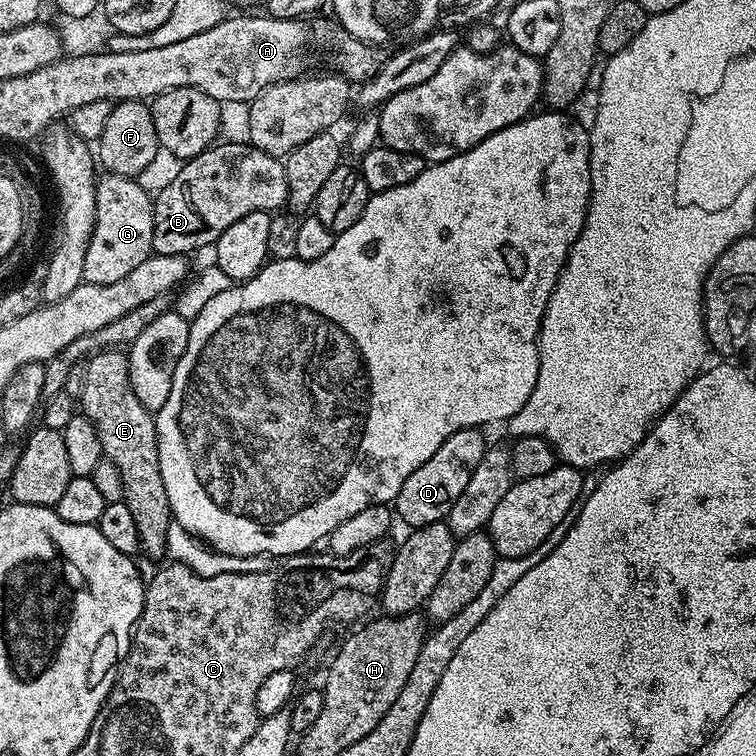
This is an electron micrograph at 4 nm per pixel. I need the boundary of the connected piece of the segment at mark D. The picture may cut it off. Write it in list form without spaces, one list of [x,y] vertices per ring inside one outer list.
[[[467,428],[450,434],[440,449],[402,482],[402,490],[398,490],[394,501],[394,512],[408,523],[409,529],[447,521],[454,502],[462,498],[462,490],[466,490],[474,470],[478,470],[478,462],[484,457],[486,441],[482,433],[480,428]]]

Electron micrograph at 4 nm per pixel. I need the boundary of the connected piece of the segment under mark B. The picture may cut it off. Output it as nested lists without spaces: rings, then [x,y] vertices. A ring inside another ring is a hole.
[[[217,142],[208,148],[202,154],[198,154],[192,160],[185,160],[179,165],[180,169],[176,172],[176,177],[161,190],[155,193],[152,209],[154,210],[154,238],[152,239],[152,250],[158,256],[183,256],[187,257],[188,252],[196,252],[199,248],[215,245],[216,239],[222,234],[222,230],[226,230],[230,226],[234,226],[234,222],[238,222],[238,218],[246,218],[246,214],[254,214],[255,212],[275,213],[277,210],[283,209],[288,203],[288,186],[286,178],[286,170],[284,169],[284,160],[278,156],[271,156],[262,150],[258,150],[250,142],[244,144],[223,144]]]

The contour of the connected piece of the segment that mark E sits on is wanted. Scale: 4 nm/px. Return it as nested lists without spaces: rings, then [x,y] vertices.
[[[100,350],[84,364],[86,382],[78,398],[79,411],[94,422],[98,439],[102,441],[104,459],[118,466],[124,483],[124,499],[138,525],[140,552],[152,560],[166,556],[166,530],[174,522],[166,486],[162,486],[162,470],[158,466],[158,434],[153,413],[138,402],[130,386],[128,353],[124,350]]]

